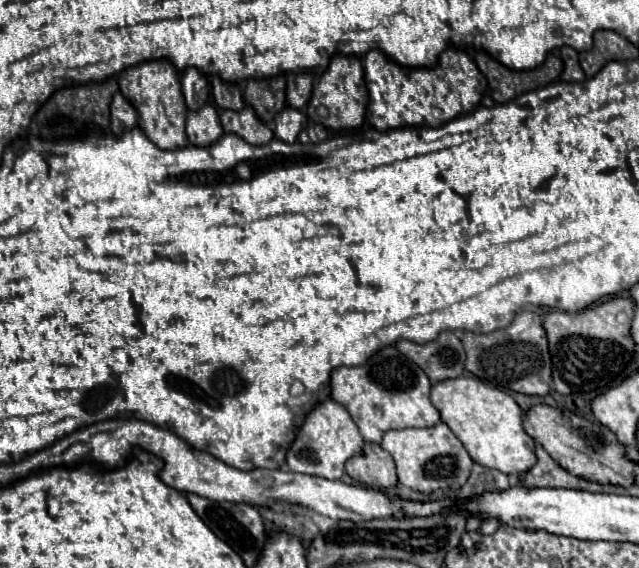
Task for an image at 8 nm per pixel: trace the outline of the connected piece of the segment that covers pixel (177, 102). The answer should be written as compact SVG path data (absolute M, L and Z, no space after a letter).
M148 61L142 65L134 65L118 75L120 93L134 105L138 111L138 127L144 135L160 149L182 149L188 145L186 141L186 117L188 109L184 105L180 75L170 65L170 61Z

